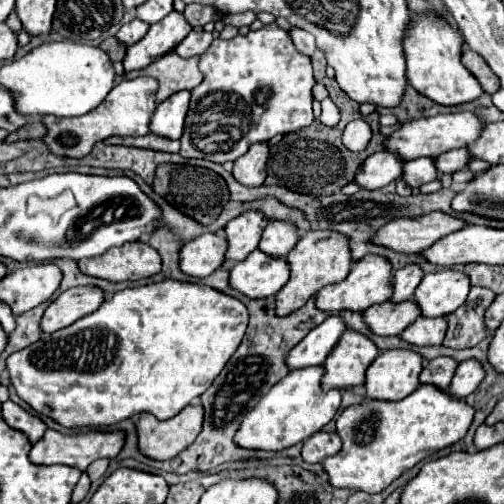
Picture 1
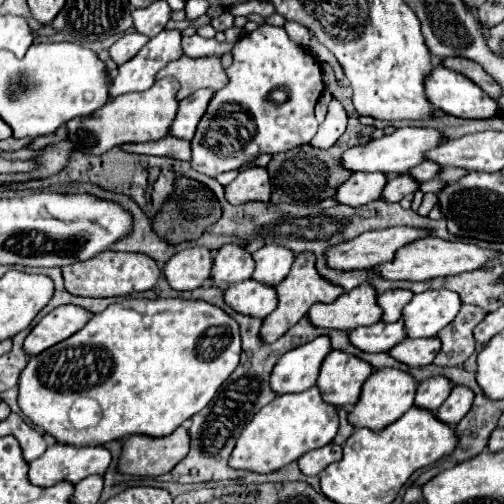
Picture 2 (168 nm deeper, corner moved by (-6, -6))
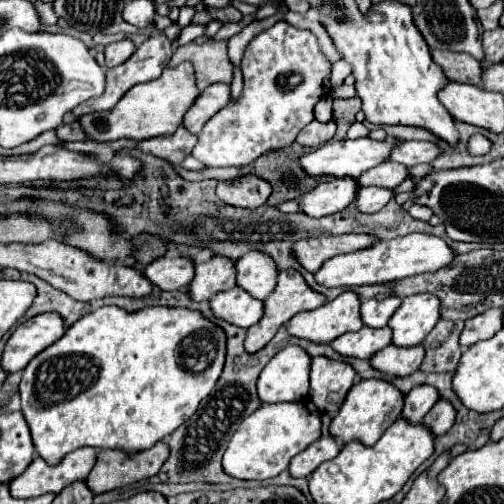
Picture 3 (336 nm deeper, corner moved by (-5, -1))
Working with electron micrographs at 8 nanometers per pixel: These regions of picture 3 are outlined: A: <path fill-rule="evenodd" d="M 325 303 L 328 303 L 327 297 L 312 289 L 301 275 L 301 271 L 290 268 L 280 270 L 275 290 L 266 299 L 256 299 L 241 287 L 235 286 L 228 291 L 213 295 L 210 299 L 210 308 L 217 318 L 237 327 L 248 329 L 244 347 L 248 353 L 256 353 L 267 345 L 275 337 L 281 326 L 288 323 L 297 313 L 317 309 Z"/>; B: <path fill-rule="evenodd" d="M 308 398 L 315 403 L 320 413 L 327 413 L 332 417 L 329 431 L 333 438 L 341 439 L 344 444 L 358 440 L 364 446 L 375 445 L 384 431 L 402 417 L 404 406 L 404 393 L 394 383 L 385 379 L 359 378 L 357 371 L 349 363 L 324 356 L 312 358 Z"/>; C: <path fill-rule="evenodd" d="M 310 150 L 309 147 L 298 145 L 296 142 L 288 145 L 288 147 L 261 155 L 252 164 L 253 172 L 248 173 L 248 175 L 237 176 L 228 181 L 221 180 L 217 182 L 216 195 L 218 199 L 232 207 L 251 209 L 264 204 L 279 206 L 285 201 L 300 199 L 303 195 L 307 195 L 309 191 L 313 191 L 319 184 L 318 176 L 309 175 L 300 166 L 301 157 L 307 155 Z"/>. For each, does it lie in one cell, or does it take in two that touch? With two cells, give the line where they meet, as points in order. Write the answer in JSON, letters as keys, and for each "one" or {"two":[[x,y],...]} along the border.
{"A":{"two":[[264,300],[261,318],[248,330]]},"B":{"two":[[359,378],[346,392],[338,411],[331,416]]},"C":{"two":[[253,172],[264,178],[271,186],[266,203]]}}

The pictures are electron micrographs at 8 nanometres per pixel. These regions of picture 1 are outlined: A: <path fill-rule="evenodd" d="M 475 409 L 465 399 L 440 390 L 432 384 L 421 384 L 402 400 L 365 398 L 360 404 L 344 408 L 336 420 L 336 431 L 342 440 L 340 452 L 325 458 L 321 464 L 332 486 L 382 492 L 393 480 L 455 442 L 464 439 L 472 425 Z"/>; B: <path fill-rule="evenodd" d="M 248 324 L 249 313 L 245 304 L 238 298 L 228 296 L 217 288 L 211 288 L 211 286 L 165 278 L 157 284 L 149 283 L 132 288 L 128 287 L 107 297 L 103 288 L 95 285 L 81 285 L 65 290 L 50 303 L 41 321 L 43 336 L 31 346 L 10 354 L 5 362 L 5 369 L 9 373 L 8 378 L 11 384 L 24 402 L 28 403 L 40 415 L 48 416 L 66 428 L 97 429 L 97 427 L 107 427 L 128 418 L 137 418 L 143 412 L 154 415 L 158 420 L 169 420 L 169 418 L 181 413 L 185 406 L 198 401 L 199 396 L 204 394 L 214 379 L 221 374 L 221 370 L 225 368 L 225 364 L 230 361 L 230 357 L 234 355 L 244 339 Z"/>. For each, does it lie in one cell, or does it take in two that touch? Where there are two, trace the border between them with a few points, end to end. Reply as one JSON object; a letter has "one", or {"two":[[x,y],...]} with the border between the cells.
{"A":"one","B":{"two":[[107,297],[96,309],[62,329],[43,333]]}}

